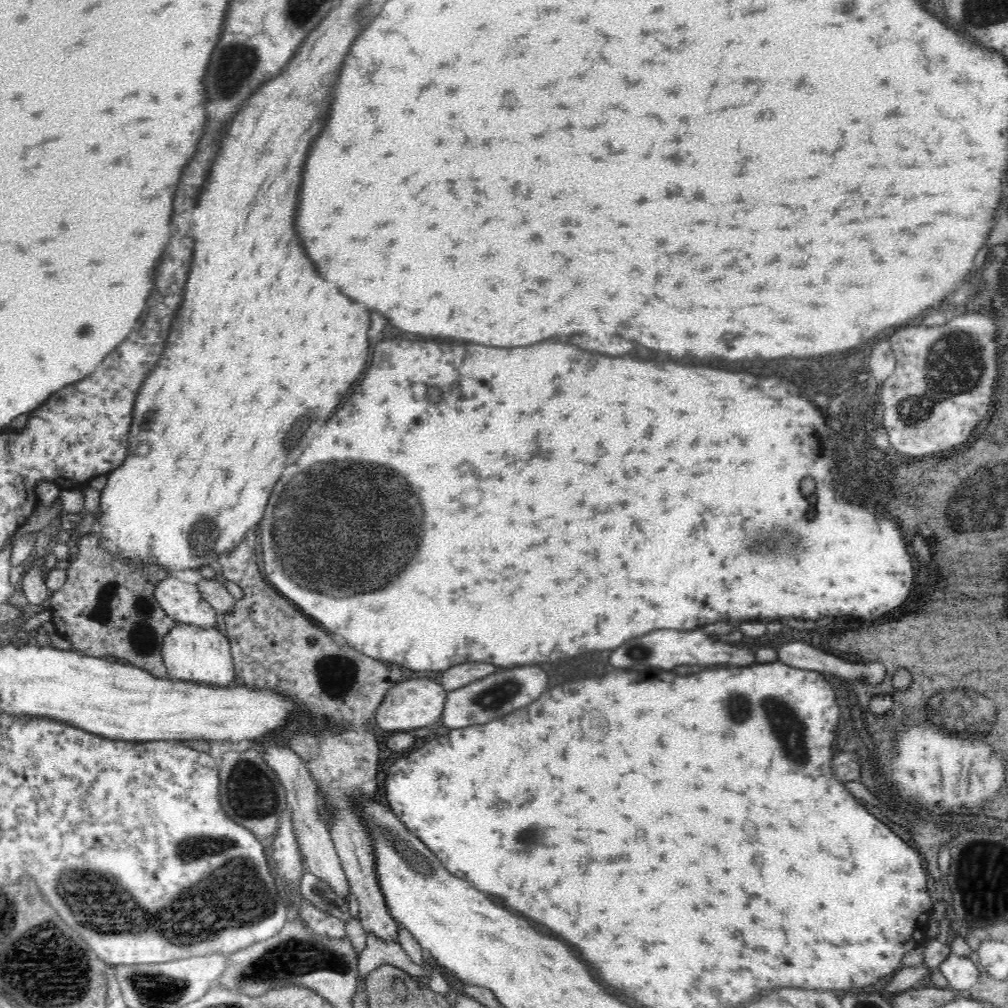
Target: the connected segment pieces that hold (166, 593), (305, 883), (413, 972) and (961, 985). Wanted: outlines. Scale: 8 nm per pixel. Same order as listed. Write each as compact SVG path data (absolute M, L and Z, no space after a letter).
M169 574L156 585L154 594L166 616L174 622L202 628L216 626L216 611L200 594L196 584L180 581Z
M306 870L299 884L299 893L320 911L342 921L351 919L349 902L334 892L328 881Z
M368 935L366 946L358 956L357 970L360 980L382 964L391 964L402 969L410 977L416 979L418 985L428 988L422 967L408 957L398 941L384 941L374 935Z
M950 954L938 970L946 977L950 989L955 992L968 992L979 980L977 964L968 957Z

